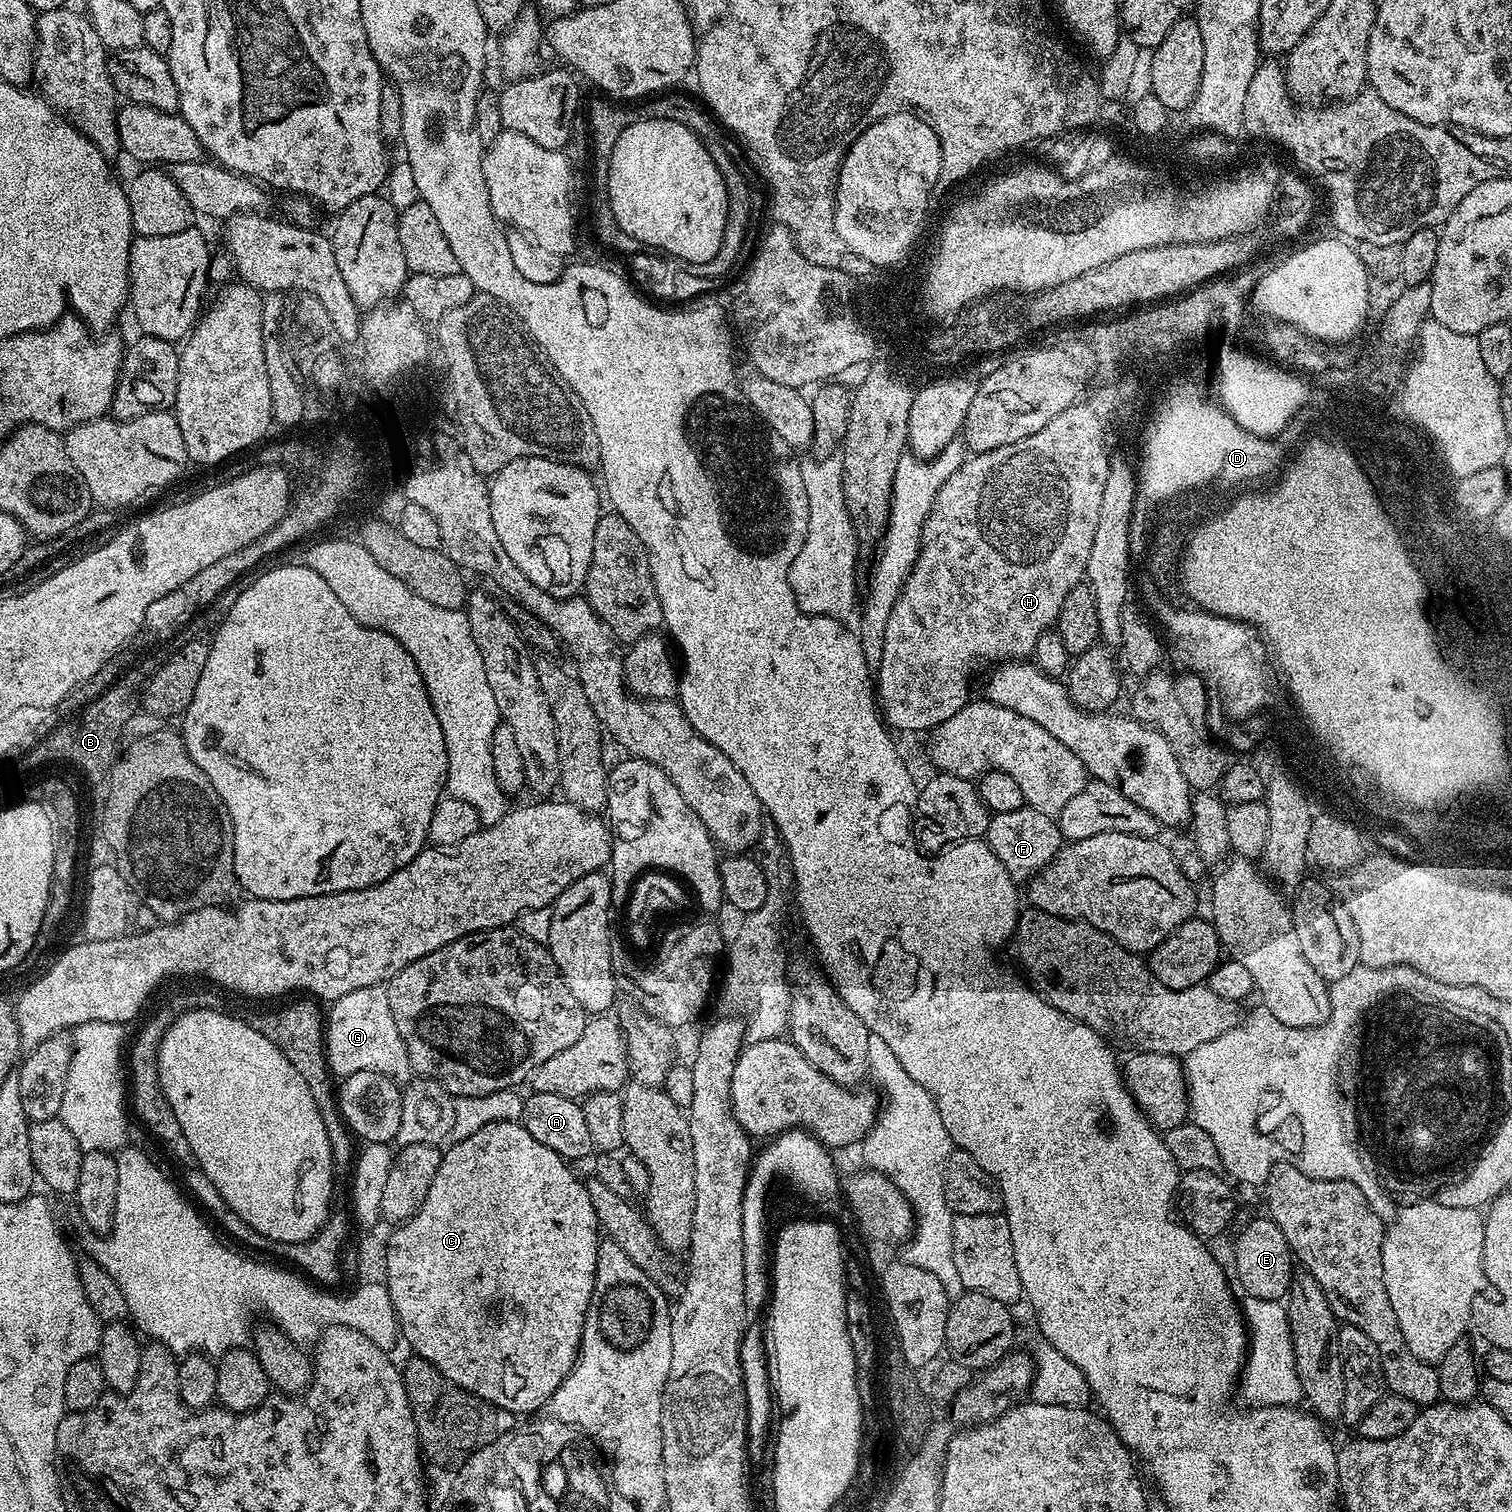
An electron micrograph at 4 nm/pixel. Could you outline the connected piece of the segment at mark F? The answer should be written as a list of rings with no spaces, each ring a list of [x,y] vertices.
[[[1030,807],[1010,810],[1010,814],[995,814],[989,819],[986,839],[990,850],[1002,862],[1002,866],[1017,882],[1027,882],[1047,868],[1049,862],[1060,853],[1062,837],[1055,819]]]

